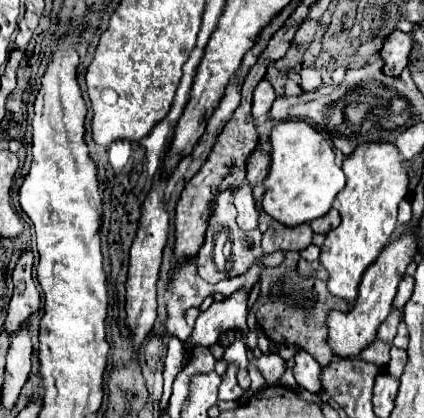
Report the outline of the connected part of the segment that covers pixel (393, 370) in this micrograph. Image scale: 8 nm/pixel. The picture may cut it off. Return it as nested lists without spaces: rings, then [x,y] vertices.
[[[392,348],[392,352],[390,352],[390,362],[388,362],[388,374],[390,376],[396,376],[396,378],[400,378],[400,374],[402,374],[402,370],[404,370],[404,366],[406,366],[406,350],[400,350],[400,348]]]

